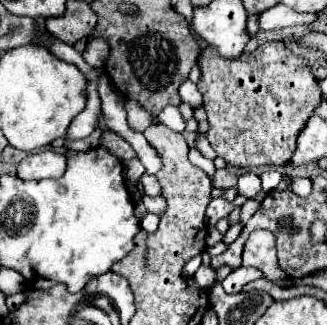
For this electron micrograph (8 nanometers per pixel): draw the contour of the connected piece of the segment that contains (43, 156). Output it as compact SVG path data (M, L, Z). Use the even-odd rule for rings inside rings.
M41 151L35 155L25 157L19 165L17 165L17 177L23 181L29 179L59 179L65 173L67 167L67 159L61 153L53 153L53 151Z

